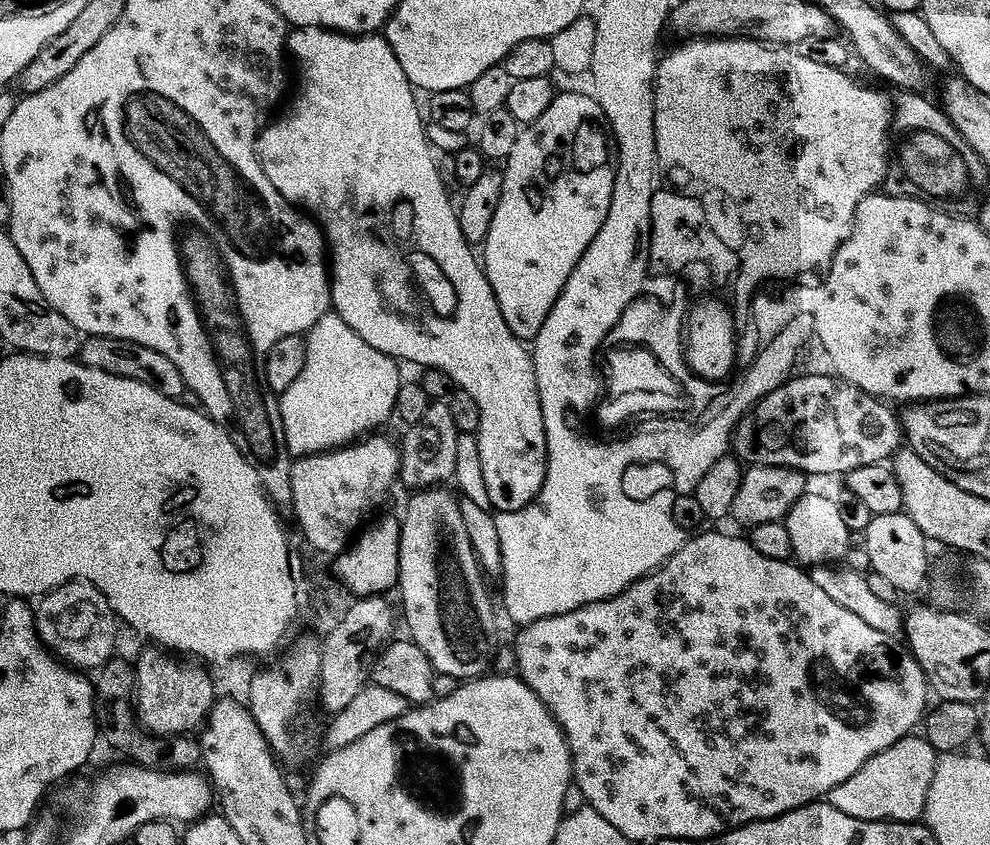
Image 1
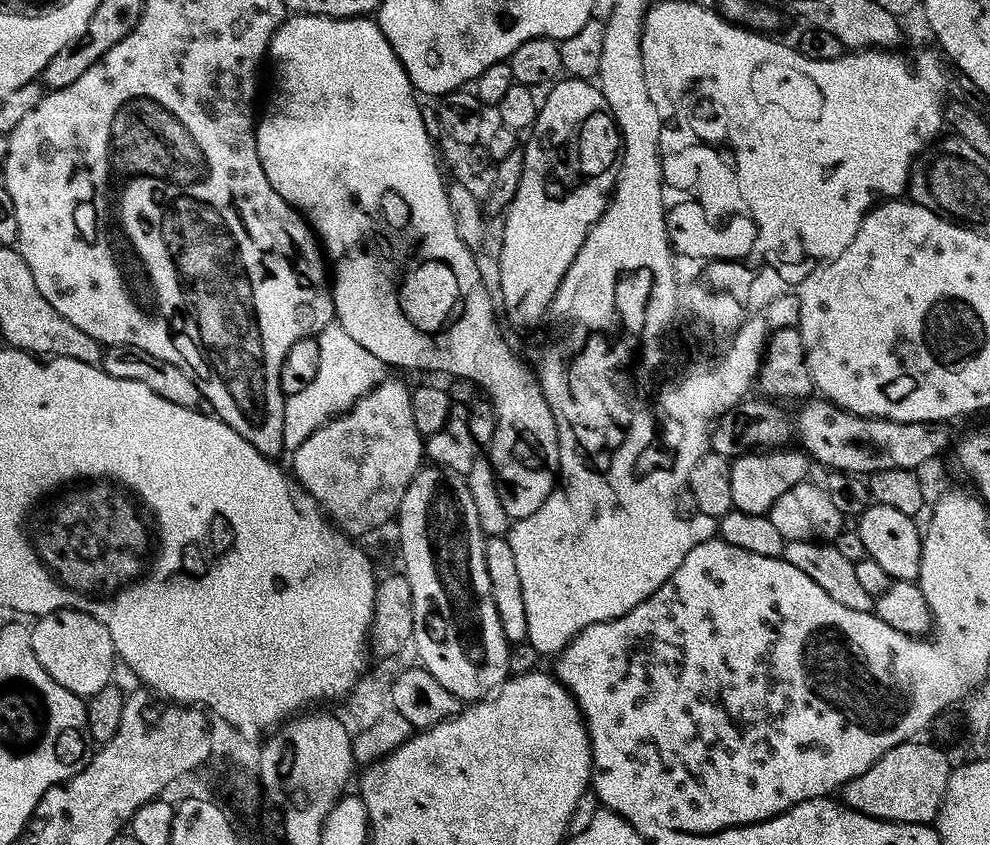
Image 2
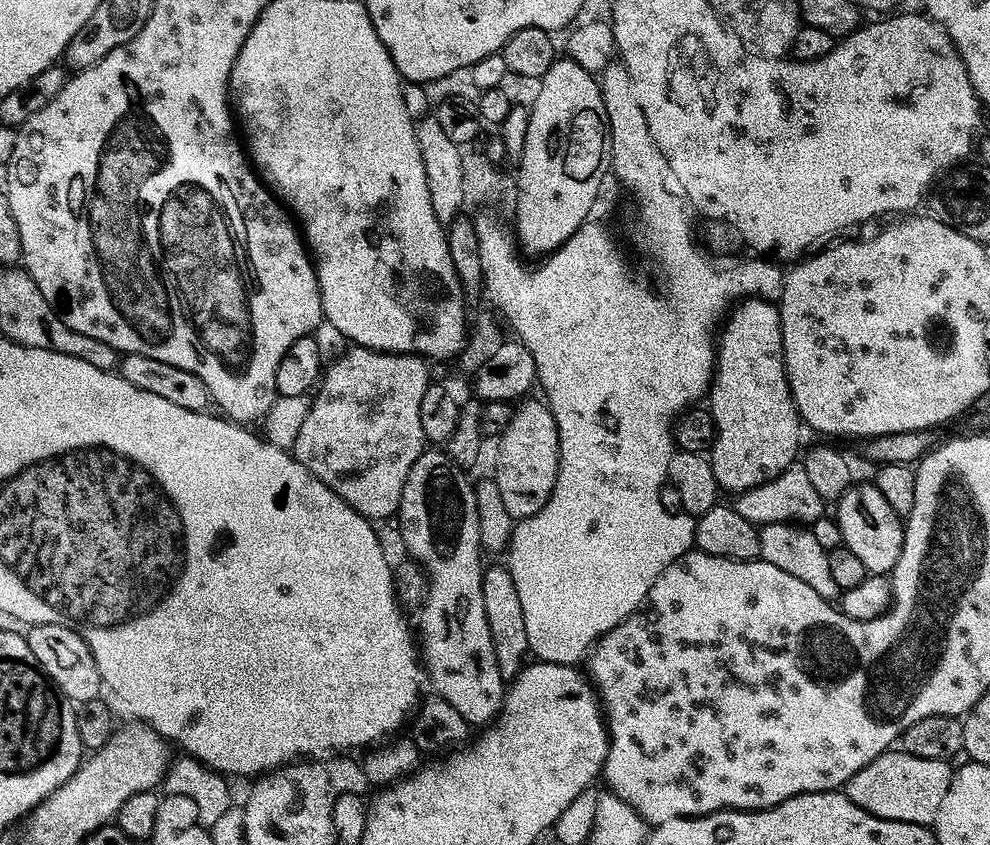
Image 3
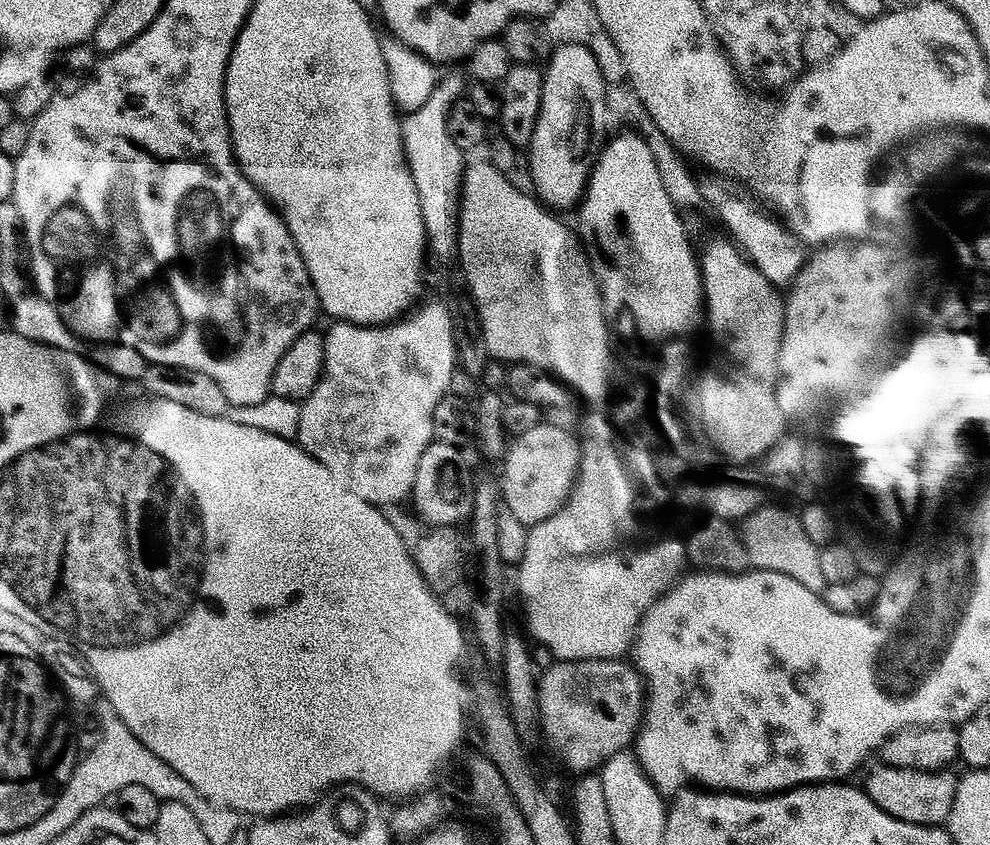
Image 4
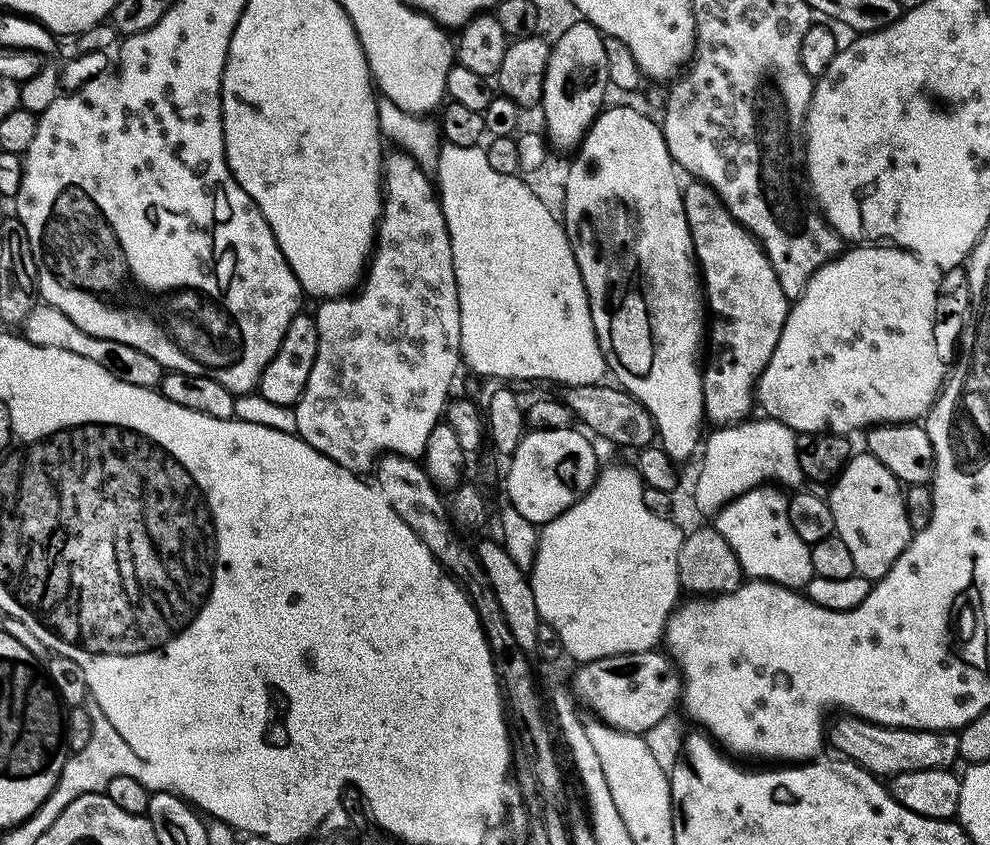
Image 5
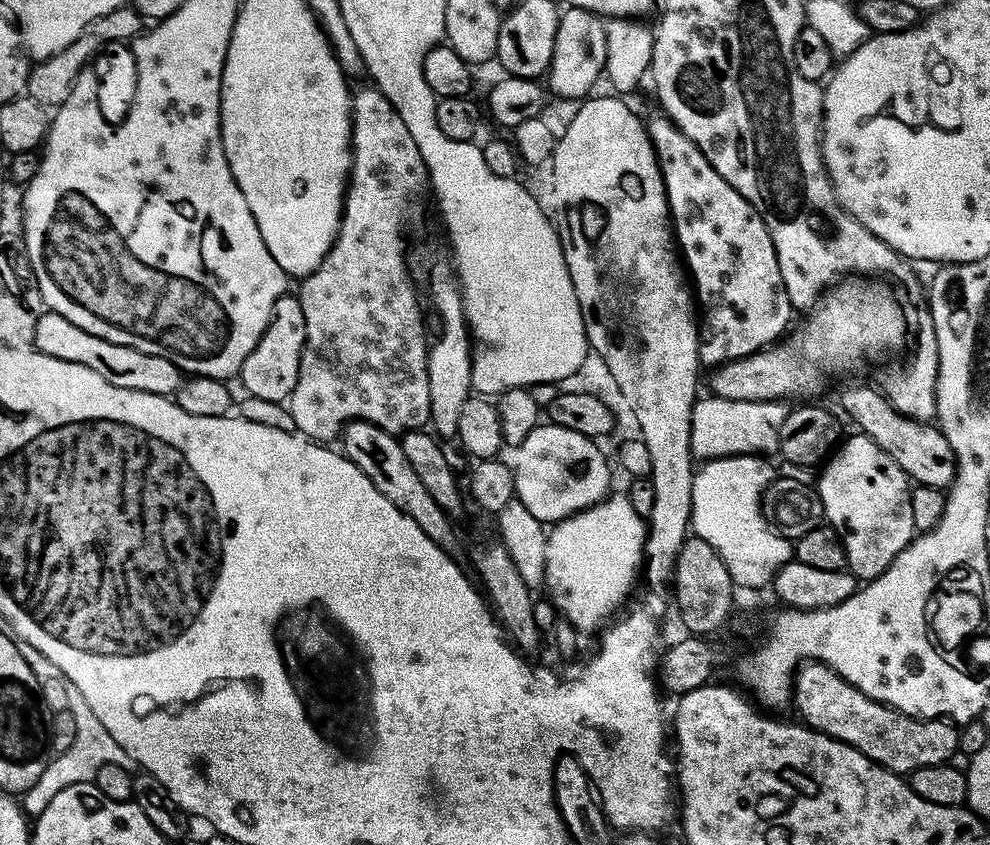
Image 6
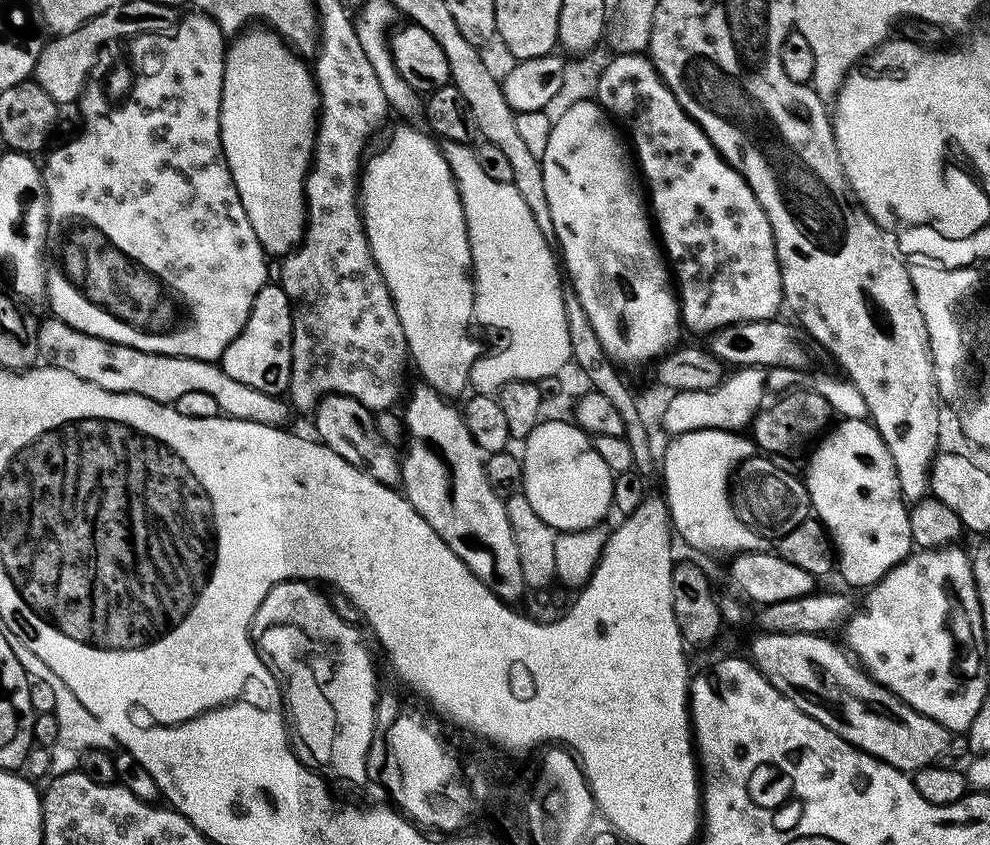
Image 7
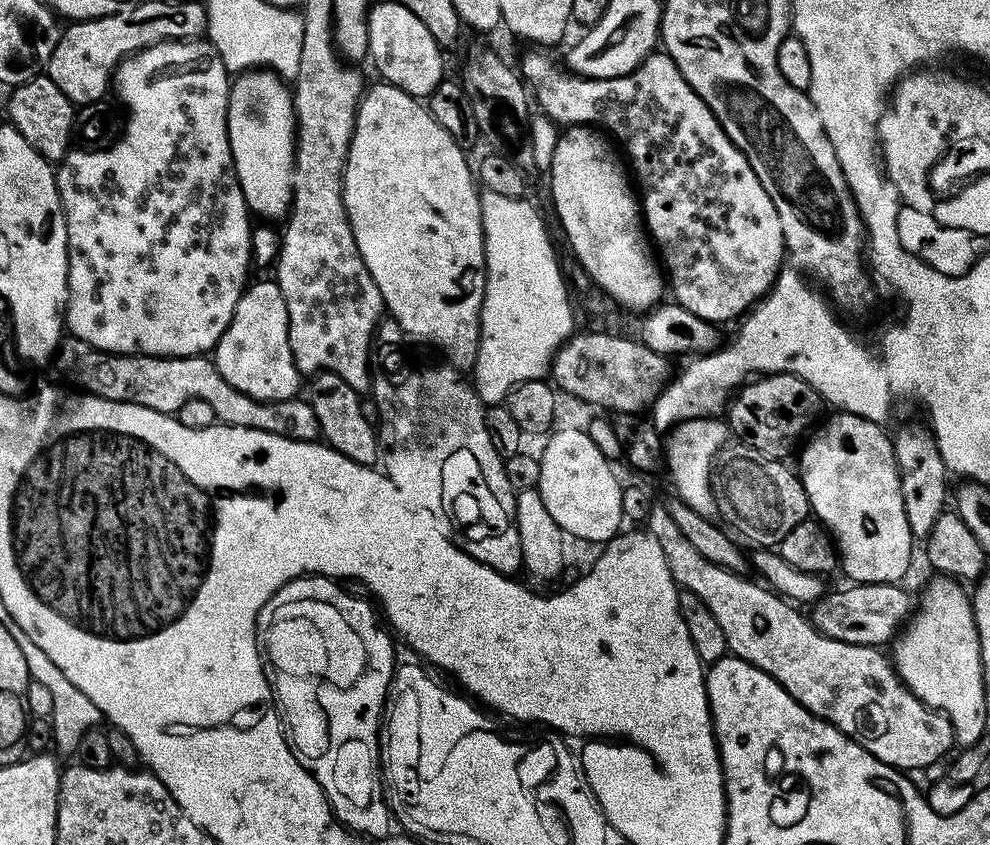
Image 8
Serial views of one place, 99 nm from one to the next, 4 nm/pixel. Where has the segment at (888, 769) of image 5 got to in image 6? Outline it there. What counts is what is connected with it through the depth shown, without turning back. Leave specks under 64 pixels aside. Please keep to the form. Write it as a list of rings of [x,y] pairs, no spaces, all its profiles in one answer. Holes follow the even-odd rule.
[[[808,662],[797,671],[794,677],[794,708],[800,711],[799,719],[807,727],[835,740],[841,740],[843,744],[866,754],[866,758],[870,758],[875,764],[880,764],[897,774],[911,774],[919,768],[949,763],[953,759],[951,756],[956,756],[959,749],[960,733],[947,719],[918,720],[915,716],[907,716],[898,710],[887,708],[885,704],[866,698],[862,690],[847,684],[840,677],[840,673],[824,664]]]

